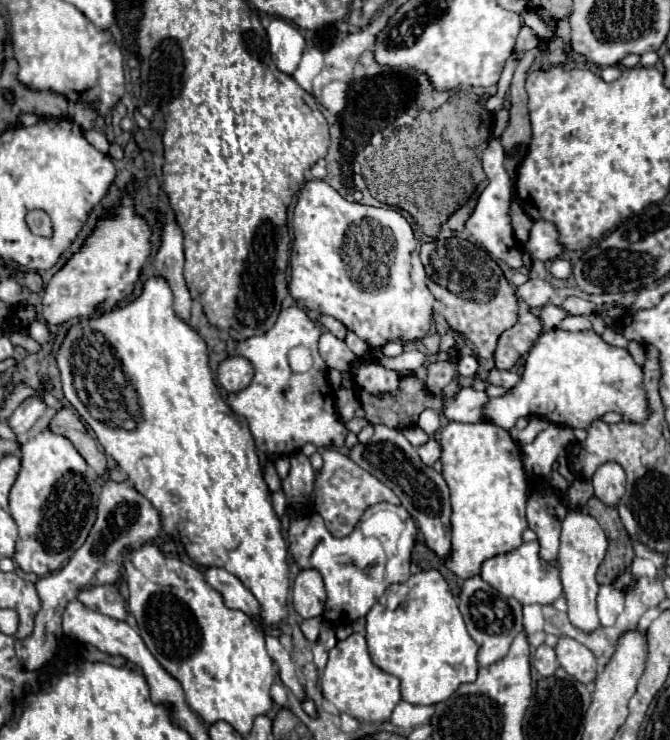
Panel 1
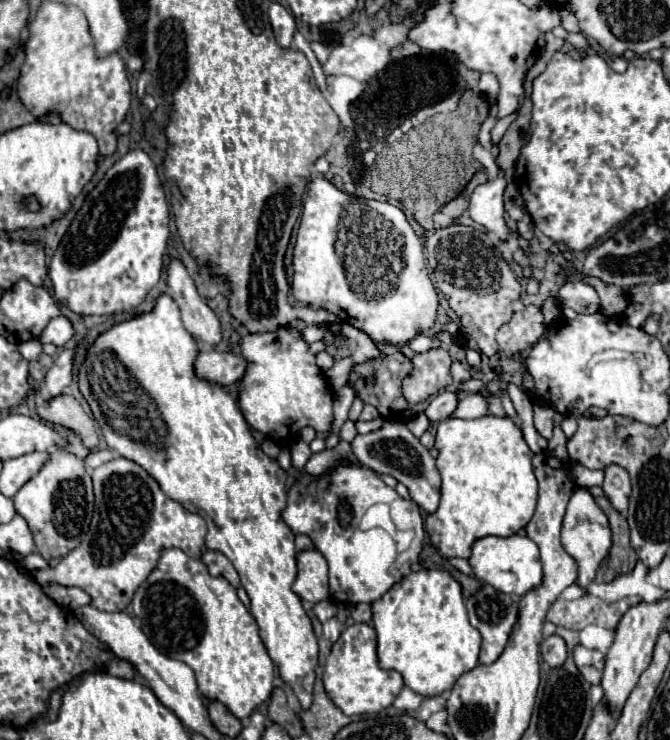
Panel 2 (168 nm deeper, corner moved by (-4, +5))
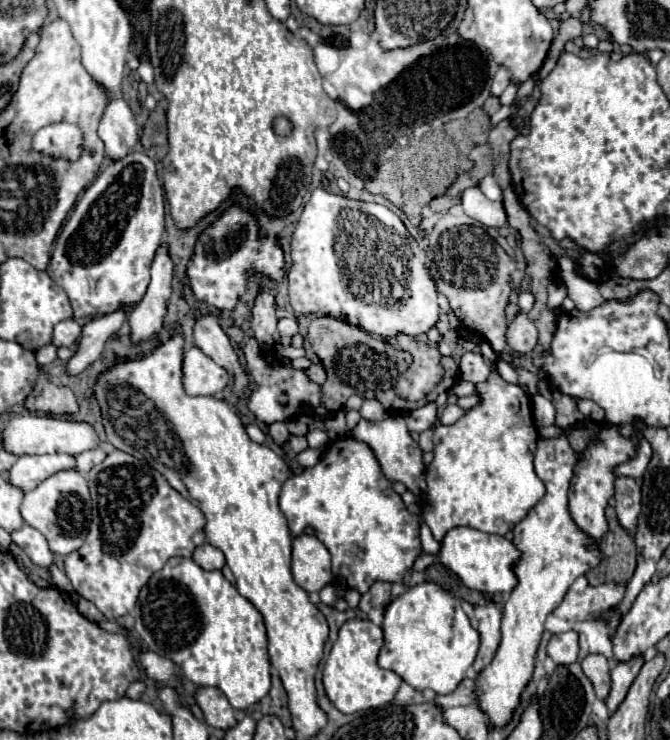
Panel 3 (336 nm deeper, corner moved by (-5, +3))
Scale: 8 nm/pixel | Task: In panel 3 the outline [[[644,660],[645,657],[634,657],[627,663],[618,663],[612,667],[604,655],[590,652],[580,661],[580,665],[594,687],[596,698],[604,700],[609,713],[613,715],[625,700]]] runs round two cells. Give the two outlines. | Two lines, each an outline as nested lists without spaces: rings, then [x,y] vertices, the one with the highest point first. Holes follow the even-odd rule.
[[[590,652],[582,661],[581,669],[585,677],[591,681],[596,698],[605,700],[610,691],[610,672],[612,663],[604,655]]]
[[[634,657],[627,663],[613,665],[610,672],[610,691],[604,700],[611,715],[617,711],[623,700],[625,700],[627,692],[631,688],[635,677],[637,677],[644,660],[645,657]]]

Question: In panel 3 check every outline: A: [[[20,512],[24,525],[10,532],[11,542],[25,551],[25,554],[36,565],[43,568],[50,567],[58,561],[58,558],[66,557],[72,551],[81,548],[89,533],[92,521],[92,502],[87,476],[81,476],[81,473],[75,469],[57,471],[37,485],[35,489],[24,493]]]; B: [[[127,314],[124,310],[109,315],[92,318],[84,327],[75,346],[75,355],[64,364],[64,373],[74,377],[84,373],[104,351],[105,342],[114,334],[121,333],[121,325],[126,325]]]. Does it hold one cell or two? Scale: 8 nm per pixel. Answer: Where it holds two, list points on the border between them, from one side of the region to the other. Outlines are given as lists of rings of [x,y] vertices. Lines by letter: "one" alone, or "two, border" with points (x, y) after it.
A: two, border (24, 524), (26, 523), (36, 528), (44, 536), (48, 548), (58, 557)
B: one

